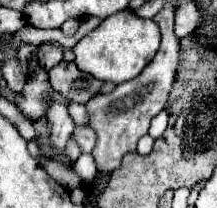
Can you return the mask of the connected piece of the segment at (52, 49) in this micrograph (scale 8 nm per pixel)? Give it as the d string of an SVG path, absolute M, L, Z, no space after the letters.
M45 43L37 49L37 57L39 57L39 65L43 65L45 69L55 67L59 61L63 61L63 49L59 45L53 43Z

